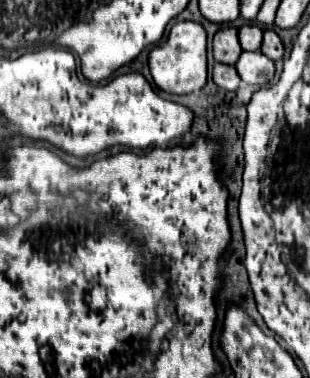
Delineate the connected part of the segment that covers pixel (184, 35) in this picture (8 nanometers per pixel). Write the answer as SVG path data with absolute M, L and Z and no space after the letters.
M176 22L166 42L158 44L148 58L154 84L168 94L190 94L204 88L208 78L206 30L198 22Z

